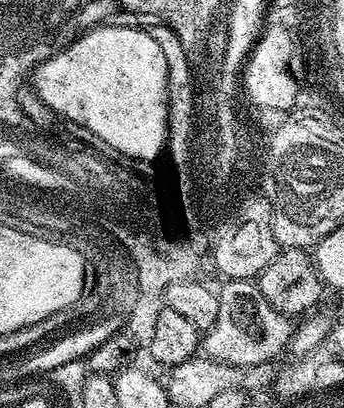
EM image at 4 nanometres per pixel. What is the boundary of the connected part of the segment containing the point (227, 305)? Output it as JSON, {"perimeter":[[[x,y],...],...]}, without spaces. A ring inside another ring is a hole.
{"perimeter":[[[229,281],[220,285],[217,293],[217,320],[201,340],[206,357],[225,365],[262,366],[271,357],[286,351],[289,338],[295,335],[296,323],[269,304],[254,281]]]}

